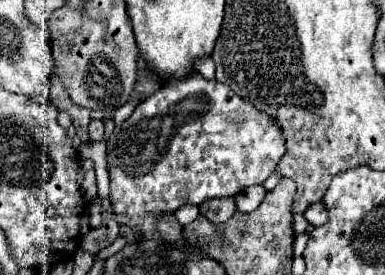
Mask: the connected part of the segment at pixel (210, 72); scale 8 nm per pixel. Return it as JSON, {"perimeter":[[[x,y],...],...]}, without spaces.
{"perimeter":[[[211,58],[199,62],[199,66],[195,66],[195,68],[197,68],[197,72],[199,72],[205,80],[215,80],[215,64],[213,64]]]}

